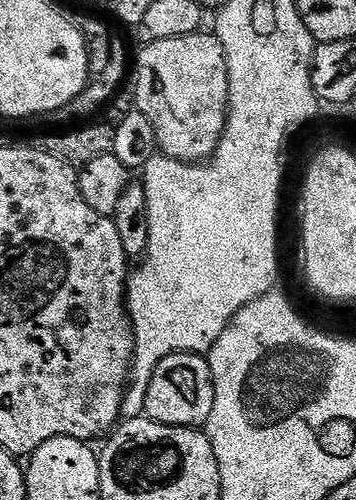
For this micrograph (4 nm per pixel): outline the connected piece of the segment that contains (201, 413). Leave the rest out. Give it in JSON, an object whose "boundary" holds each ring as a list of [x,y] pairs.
{"boundary":[[[174,353],[155,369],[148,389],[146,416],[162,425],[206,426],[215,402],[215,388],[206,356],[197,353]]]}

